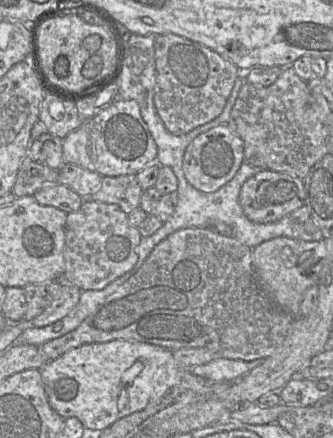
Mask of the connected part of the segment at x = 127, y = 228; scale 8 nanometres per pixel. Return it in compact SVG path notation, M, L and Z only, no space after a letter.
M84 199L77 211L67 214L63 280L82 291L105 288L136 264L136 247L141 238L138 227L129 223L128 215L118 205Z

